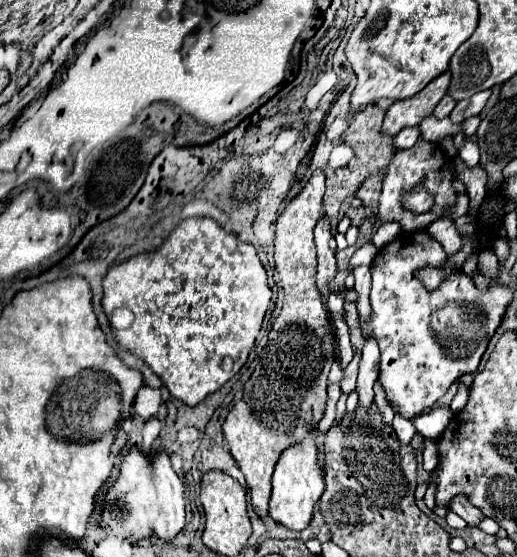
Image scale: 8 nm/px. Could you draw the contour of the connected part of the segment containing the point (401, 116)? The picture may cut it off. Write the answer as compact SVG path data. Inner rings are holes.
M446 71L446 73L438 75L434 81L430 81L420 93L408 97L408 99L402 99L402 101L394 101L386 111L386 117L382 123L382 133L394 137L404 127L420 125L420 121L430 117L434 107L438 105L438 101L446 95L448 83L450 83L450 73Z

